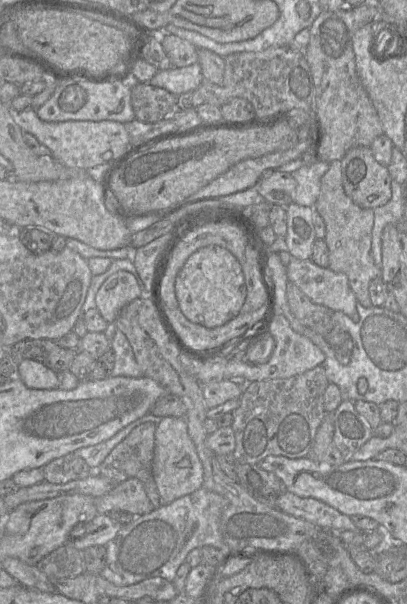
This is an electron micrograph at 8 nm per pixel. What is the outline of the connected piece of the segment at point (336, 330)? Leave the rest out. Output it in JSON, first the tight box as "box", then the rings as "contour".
{"box":[287,280,354,363],"contour":[[[288,280],[287,300],[292,314],[305,327],[320,335],[334,350],[336,359],[349,363],[354,342],[350,334],[333,319],[334,311],[312,302],[295,284]]]}

